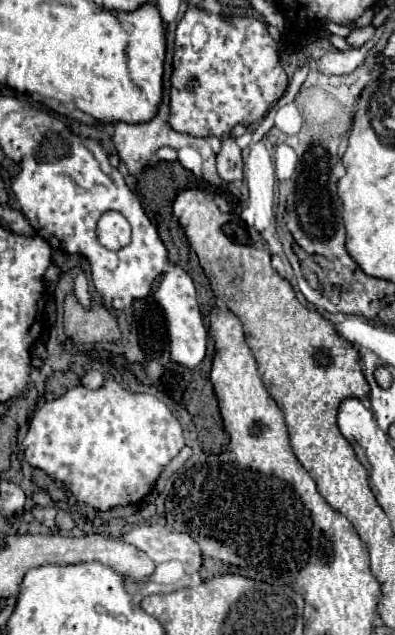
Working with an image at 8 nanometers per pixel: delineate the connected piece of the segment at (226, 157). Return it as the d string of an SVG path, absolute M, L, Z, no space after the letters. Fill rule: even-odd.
M232 137L222 139L222 151L218 153L216 167L218 175L228 183L242 179L242 151Z

